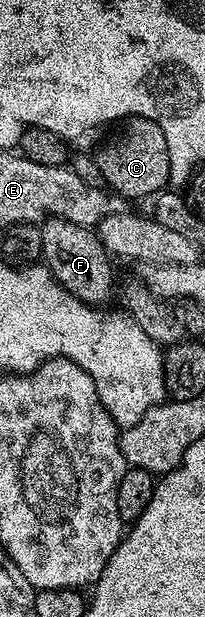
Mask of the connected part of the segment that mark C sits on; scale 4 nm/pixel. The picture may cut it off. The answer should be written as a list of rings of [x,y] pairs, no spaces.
[[[130,116],[123,121],[121,130],[117,136],[112,136],[100,148],[100,153],[95,153],[94,159],[98,168],[105,176],[107,187],[115,195],[127,198],[129,201],[140,200],[143,196],[155,197],[161,190],[169,187],[168,175],[170,174],[170,150],[166,146],[166,134],[162,134],[158,122],[150,122],[150,118]]]

